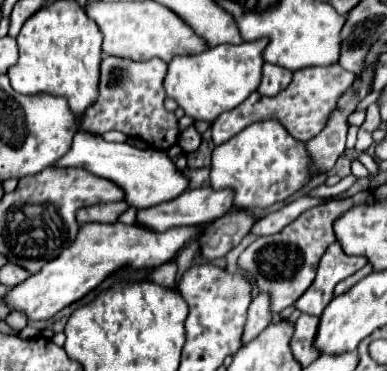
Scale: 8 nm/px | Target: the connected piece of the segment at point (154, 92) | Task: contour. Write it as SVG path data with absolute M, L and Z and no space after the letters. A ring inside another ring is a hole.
M103 56L99 72L99 96L87 108L87 112L83 112L79 122L81 130L97 136L109 130L119 130L133 138L141 138L145 144L157 150L167 150L177 142L177 118L173 112L163 108L163 76L167 72L167 64L163 60L151 58L137 62L121 56Z

